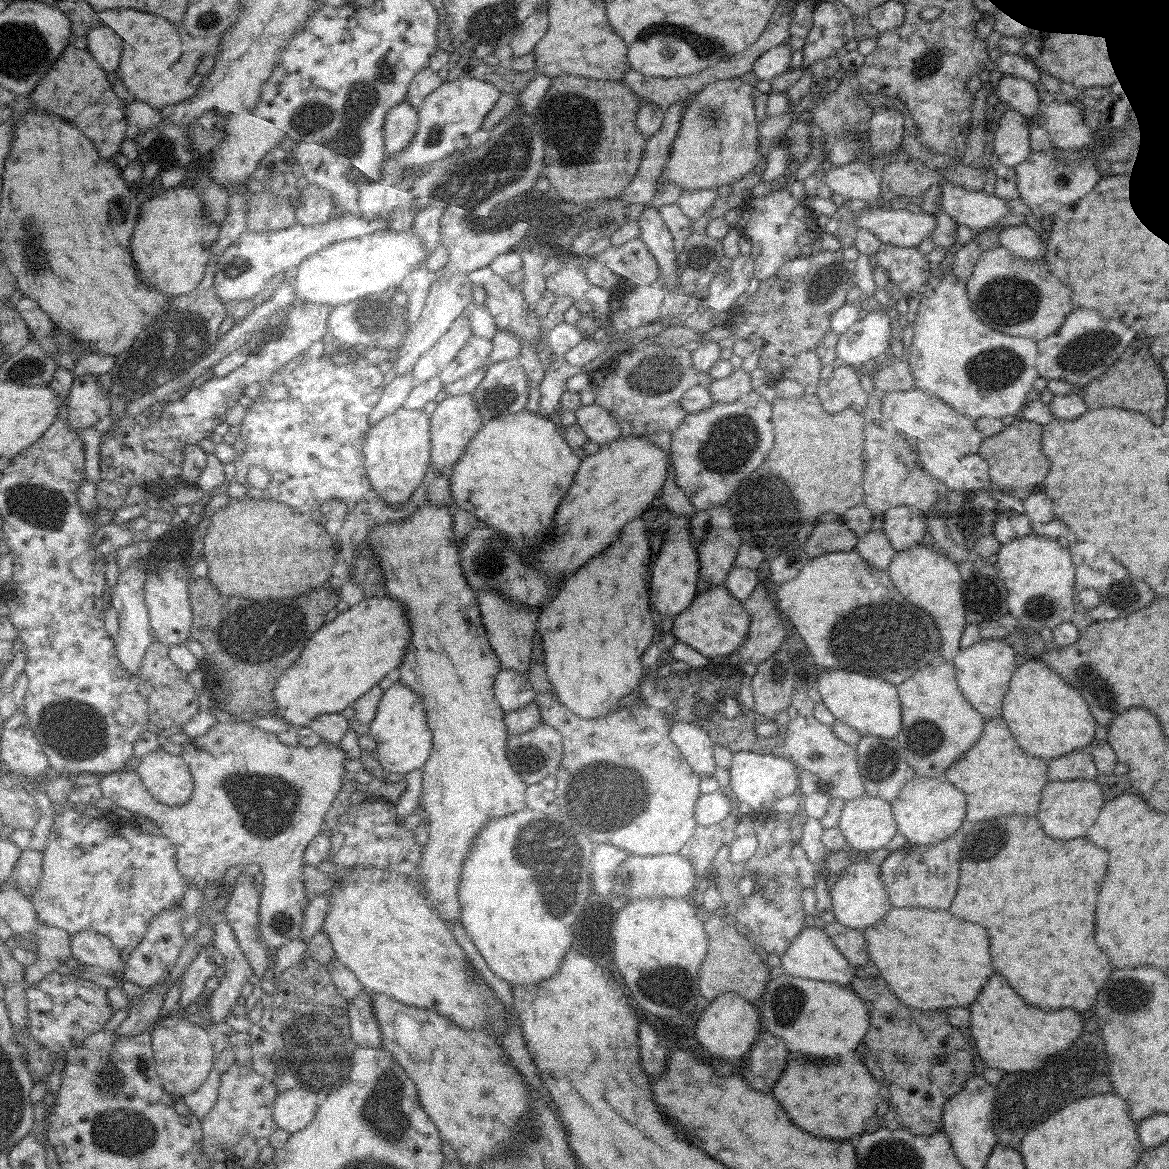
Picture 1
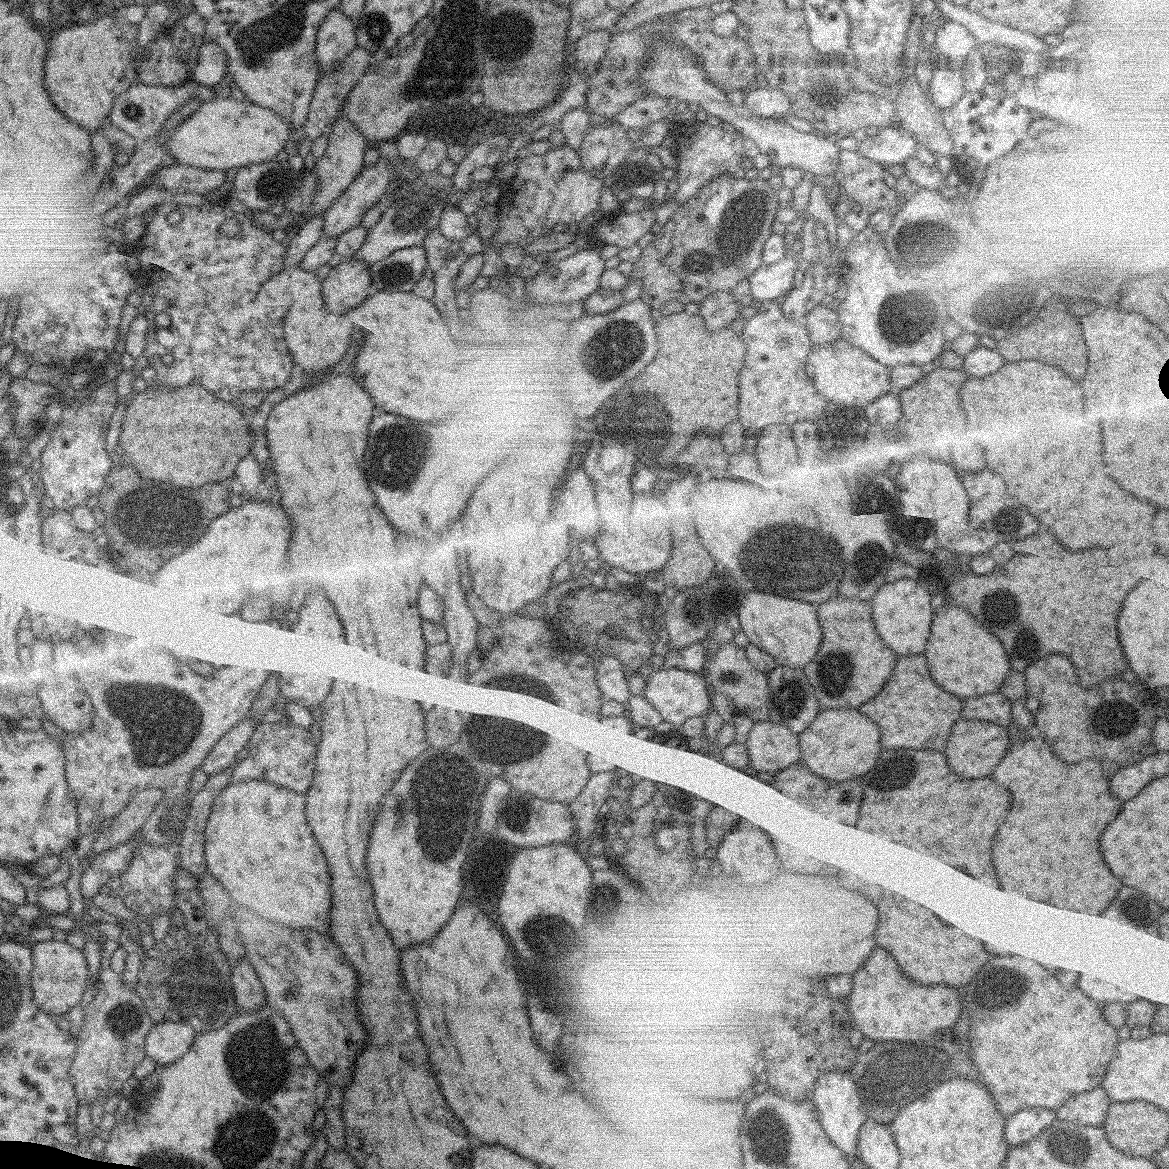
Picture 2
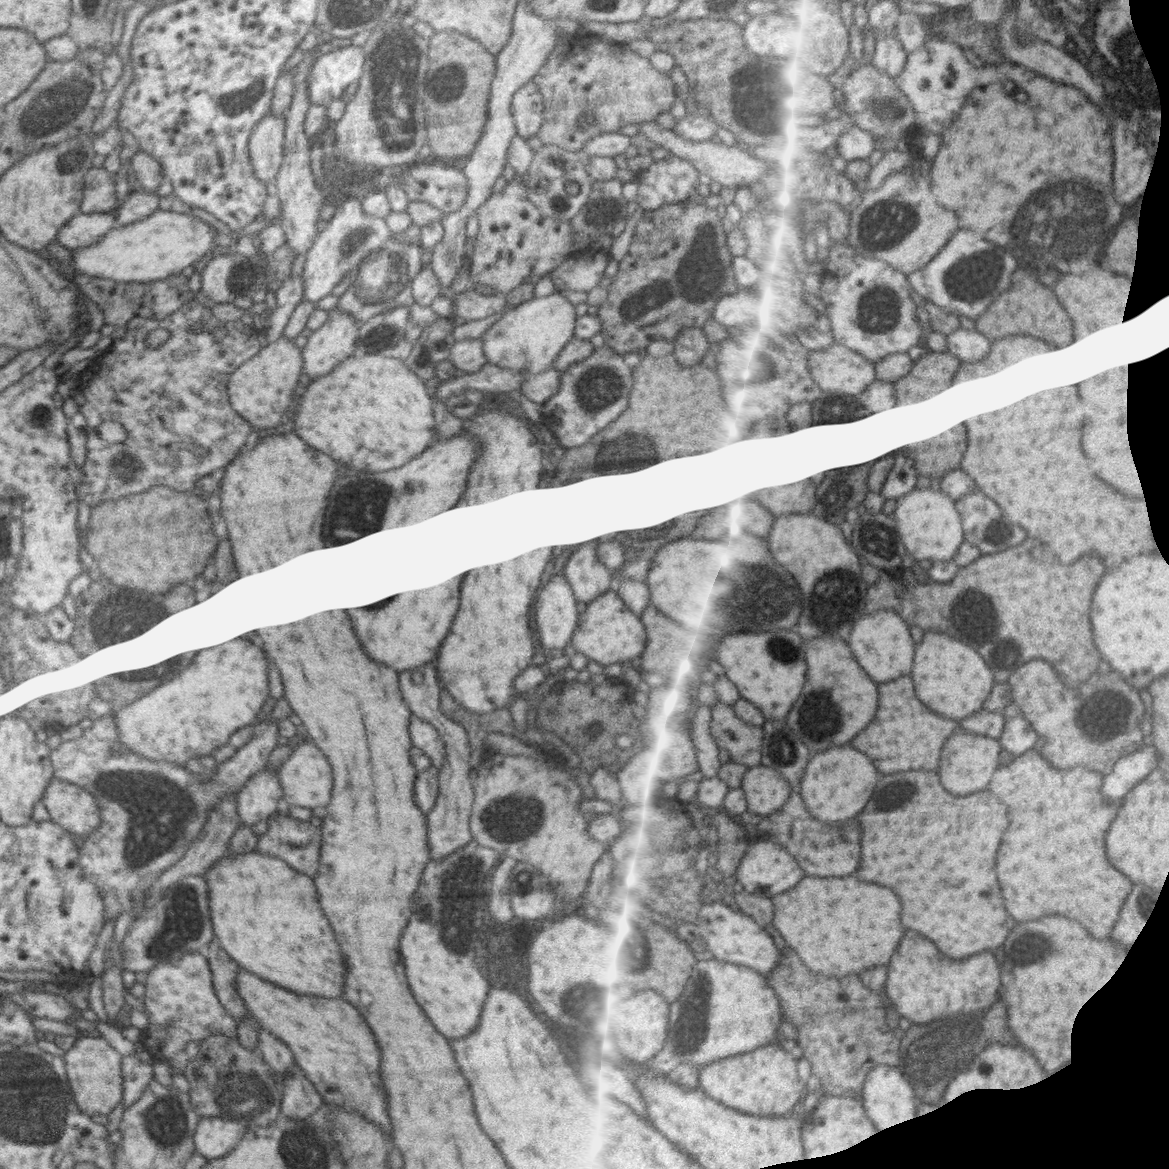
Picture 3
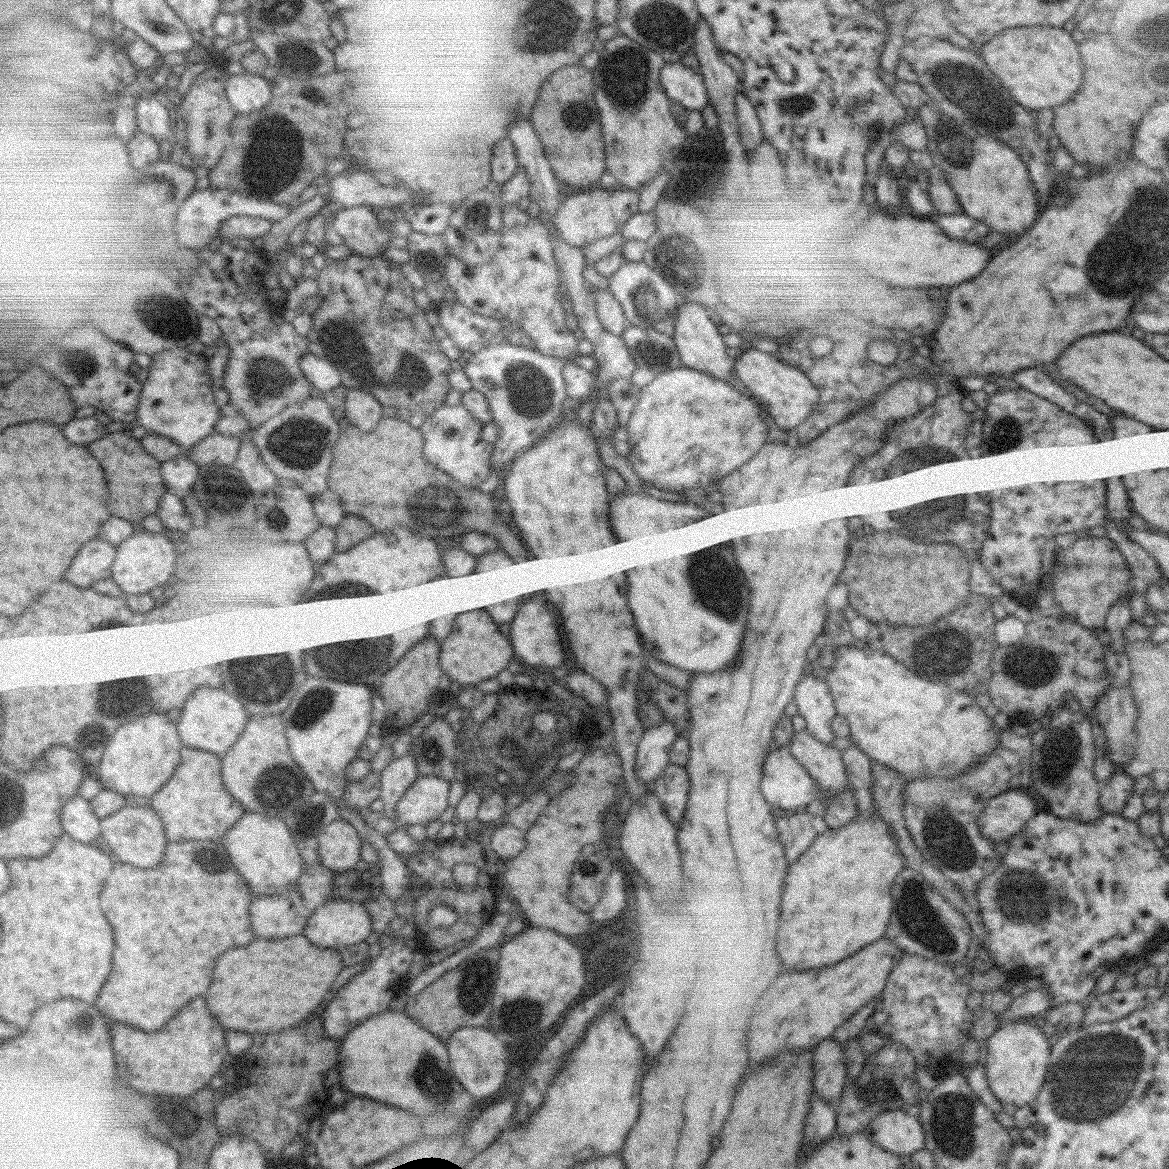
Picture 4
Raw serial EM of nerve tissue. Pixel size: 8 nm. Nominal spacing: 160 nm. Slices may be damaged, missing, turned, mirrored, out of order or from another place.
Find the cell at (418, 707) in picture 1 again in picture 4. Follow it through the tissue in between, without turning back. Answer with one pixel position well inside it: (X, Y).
(784, 783)

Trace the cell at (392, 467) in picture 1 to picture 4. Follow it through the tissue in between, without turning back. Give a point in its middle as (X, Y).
(788, 396)

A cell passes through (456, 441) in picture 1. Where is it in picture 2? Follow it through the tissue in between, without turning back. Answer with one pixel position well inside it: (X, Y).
(348, 285)

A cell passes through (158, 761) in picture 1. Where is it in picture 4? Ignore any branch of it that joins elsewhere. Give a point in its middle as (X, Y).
(1002, 815)

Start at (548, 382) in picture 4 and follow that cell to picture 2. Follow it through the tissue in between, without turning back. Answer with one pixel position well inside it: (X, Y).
(574, 279)

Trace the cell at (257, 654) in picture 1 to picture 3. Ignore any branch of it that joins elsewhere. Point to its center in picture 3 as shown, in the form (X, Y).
(117, 631)

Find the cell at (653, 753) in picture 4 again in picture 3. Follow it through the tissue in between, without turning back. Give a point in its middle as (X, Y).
(426, 736)

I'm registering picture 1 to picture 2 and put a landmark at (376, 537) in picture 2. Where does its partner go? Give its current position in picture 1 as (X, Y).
(474, 636)

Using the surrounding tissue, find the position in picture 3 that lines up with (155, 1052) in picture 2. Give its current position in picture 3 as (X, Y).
(205, 1142)

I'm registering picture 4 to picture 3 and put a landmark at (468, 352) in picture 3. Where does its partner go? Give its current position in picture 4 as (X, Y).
(578, 386)

